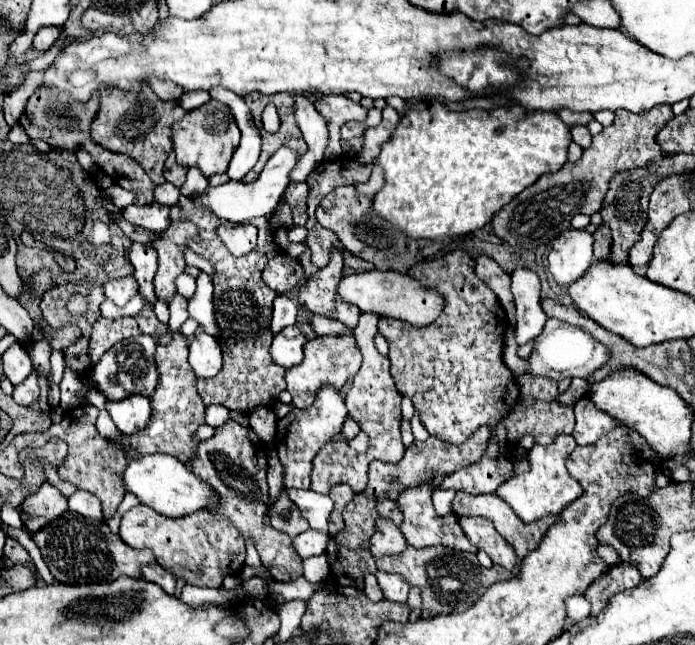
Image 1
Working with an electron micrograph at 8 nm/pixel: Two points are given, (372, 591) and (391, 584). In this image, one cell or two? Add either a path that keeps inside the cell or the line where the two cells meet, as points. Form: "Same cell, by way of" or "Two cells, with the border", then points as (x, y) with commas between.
Two cells, with the border (375, 574), (377, 581), (379, 582), (380, 588), (384, 593), (384, 599)

